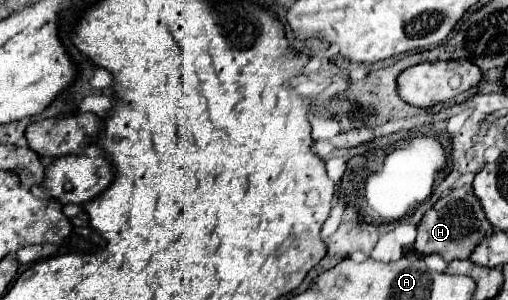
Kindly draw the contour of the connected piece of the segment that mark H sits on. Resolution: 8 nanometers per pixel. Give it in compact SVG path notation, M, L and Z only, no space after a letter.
M460 187L450 191L446 197L440 197L432 209L428 209L418 225L418 237L414 243L414 249L422 255L430 255L430 253L438 253L442 255L448 263L452 259L468 259L470 251L474 251L474 247L492 233L490 221L486 219L486 215L482 215L482 207L478 207L478 199L474 199L472 187Z

